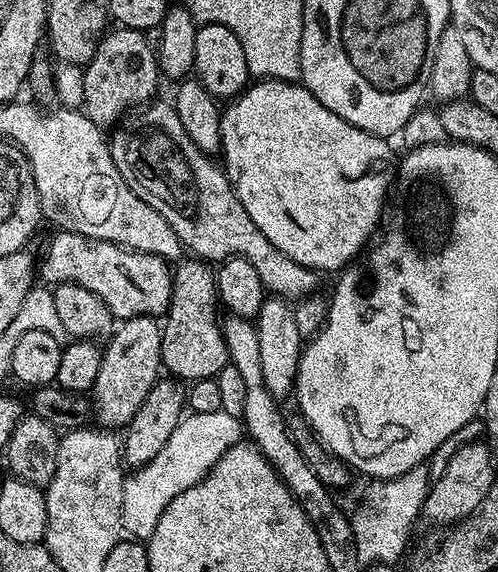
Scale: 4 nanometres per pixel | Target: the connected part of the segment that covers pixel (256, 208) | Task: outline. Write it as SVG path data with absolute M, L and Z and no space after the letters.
M257 80L250 83L240 96L230 99L226 104L229 105L224 105L221 114L221 151L219 156L220 159L225 159L223 171L232 182L239 202L243 202L243 210L247 210L247 214L251 214L251 222L255 222L255 226L259 226L259 230L263 230L266 238L279 250L283 250L283 254L287 254L304 268L312 268L318 274L324 274L324 272L337 274L346 264L354 263L362 255L366 245L374 239L375 233L382 223L383 213L387 208L387 193L391 188L391 169L395 164L395 156L393 160L393 152L389 149L390 141L384 136L376 136L370 132L359 130L359 126L351 126L351 122L347 122L343 118L339 118L339 114L327 110L327 106L323 106L323 102L315 99L304 86L297 82Z

